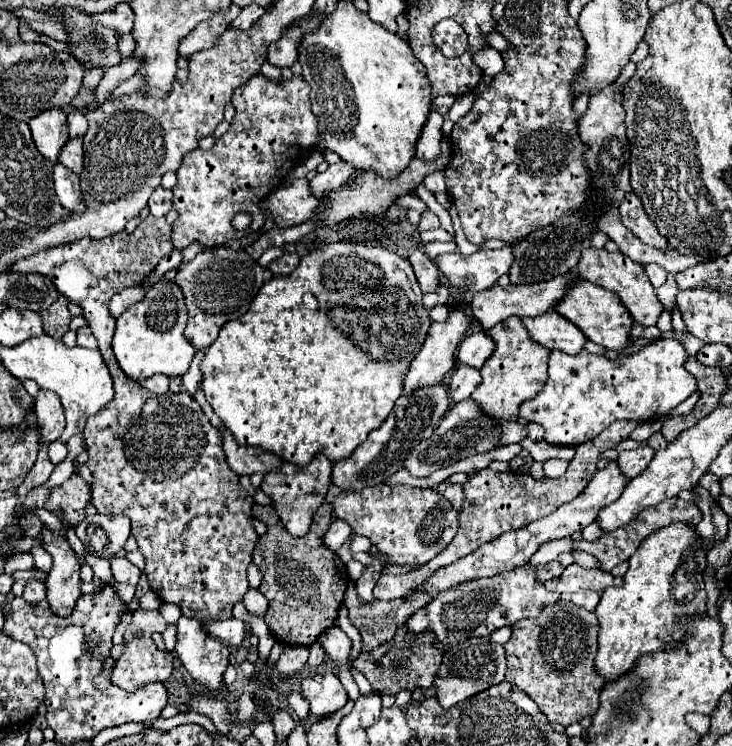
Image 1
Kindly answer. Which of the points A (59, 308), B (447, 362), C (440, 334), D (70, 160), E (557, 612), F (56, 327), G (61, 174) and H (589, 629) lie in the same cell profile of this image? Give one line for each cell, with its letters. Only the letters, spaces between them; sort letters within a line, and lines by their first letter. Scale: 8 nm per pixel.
A F
B C
D
E H
G

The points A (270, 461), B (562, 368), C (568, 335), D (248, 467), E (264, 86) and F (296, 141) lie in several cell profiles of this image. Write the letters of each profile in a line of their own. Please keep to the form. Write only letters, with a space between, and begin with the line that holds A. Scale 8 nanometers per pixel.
A D
B
C
E F

